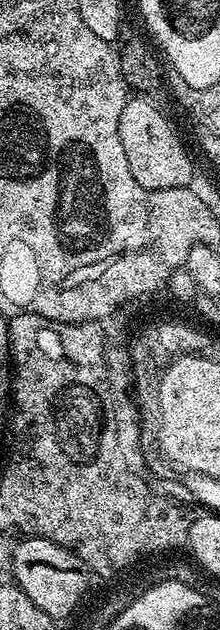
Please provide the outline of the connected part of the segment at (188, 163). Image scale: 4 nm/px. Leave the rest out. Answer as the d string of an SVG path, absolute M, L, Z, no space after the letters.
M129 98L123 106L123 114L119 114L119 142L123 142L127 166L131 166L135 182L144 188L188 188L194 183L193 160L180 134L173 129L172 122L153 104L156 103L149 98Z

